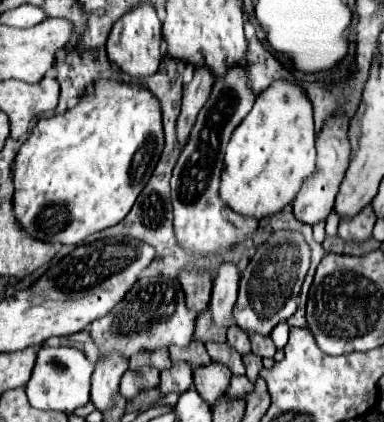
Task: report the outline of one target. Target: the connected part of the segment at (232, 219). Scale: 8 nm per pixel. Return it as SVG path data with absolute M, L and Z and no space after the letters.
M247 64L231 68L231 72L223 76L223 80L215 80L211 96L207 104L201 108L195 126L191 130L191 136L183 146L183 152L173 168L173 178L171 178L171 202L175 214L173 224L177 240L187 252L205 256L209 252L227 250L235 242L245 240L247 234L253 234L257 228L257 220L231 212L231 208L227 208L227 202L221 200L219 196L225 146L231 138L231 132L253 108L253 102L255 94L249 86Z

